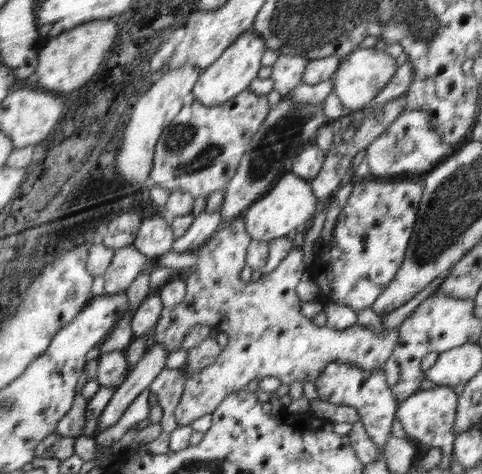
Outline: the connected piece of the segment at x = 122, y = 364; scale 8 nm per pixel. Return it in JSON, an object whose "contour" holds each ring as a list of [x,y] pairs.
{"contour":[[[126,348],[102,354],[97,362],[96,381],[100,387],[116,391],[126,381],[127,375],[131,373],[131,363],[129,363]]]}

